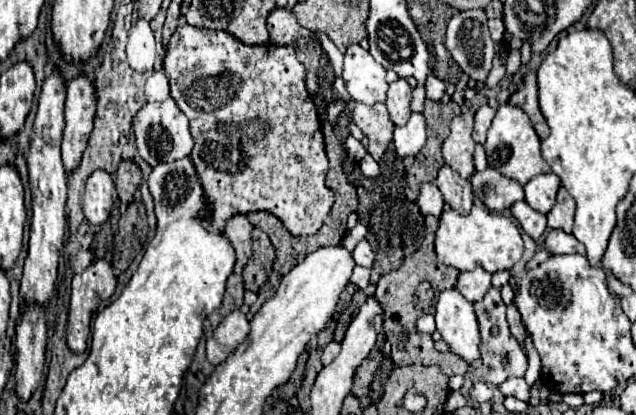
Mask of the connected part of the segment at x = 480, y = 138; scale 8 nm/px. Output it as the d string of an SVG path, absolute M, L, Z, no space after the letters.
M483 105L477 113L475 113L475 129L473 129L473 141L483 145L487 131L491 127L491 121L495 117L495 109L491 109L489 105Z

